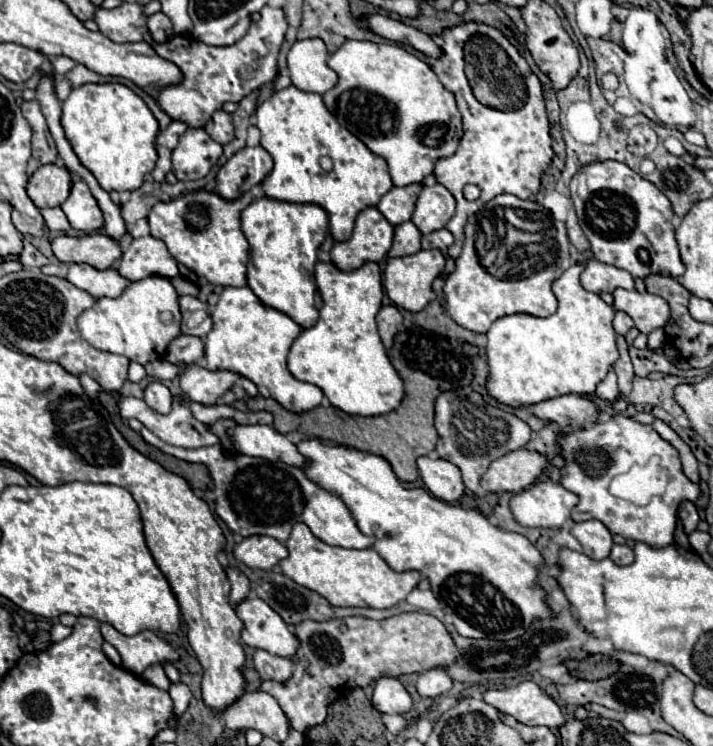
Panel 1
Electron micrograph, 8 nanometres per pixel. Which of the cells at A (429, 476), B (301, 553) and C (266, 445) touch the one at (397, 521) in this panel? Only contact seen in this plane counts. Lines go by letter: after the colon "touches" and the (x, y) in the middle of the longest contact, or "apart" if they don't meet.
A: touches (440, 498)
B: touches (393, 568)
C: touches (300, 453)

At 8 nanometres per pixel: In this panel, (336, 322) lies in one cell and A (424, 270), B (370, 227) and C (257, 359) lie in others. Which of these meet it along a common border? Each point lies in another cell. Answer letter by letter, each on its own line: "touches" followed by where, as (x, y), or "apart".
A: touches (382, 282)
B: touches (354, 268)
C: touches (293, 374)

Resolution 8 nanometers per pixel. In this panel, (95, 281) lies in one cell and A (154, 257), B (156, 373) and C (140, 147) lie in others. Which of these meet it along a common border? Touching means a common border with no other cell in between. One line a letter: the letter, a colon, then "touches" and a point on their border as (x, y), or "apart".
A: touches (122, 275)
B: apart
C: apart

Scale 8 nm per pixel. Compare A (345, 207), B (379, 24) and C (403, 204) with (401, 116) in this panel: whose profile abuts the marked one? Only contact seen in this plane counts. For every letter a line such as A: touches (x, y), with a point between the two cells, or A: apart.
A: touches (359, 139)
B: touches (394, 42)
C: touches (408, 184)

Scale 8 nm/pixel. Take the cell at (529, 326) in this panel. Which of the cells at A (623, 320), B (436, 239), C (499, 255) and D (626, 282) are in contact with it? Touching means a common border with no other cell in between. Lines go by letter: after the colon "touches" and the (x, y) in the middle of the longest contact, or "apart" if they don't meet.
A: touches (612, 323)
B: apart
C: touches (534, 314)
D: touches (581, 283)

